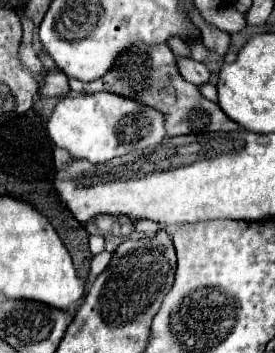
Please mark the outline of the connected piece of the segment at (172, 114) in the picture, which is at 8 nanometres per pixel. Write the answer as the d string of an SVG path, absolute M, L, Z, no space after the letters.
M132 45L124 53L118 55L114 67L92 83L70 81L72 91L78 93L98 93L108 91L126 99L134 99L148 107L158 109L166 121L166 135L178 137L188 133L214 133L214 131L238 131L240 127L230 121L222 109L204 99L200 89L188 83L176 67L176 57L168 45Z

